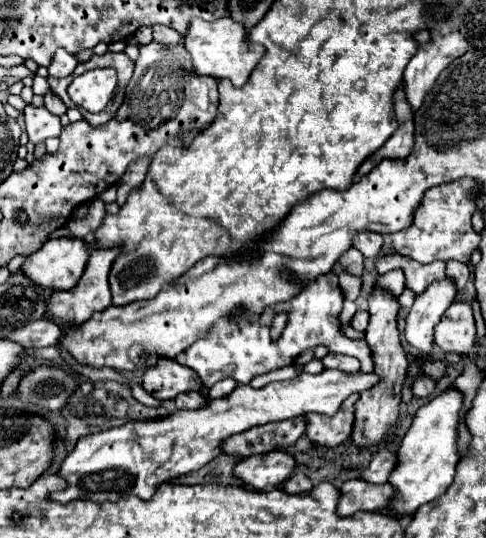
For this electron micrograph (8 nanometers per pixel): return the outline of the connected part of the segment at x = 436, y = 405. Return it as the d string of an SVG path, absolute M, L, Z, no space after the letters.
M446 389L442 395L416 411L414 421L396 451L398 463L388 477L388 483L396 489L390 503L392 517L412 517L420 505L438 499L450 487L460 459L456 449L456 429L462 399L464 395L458 389Z

